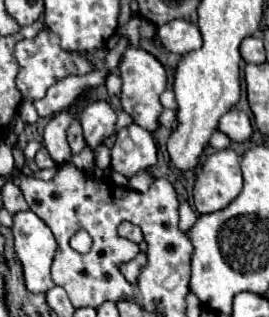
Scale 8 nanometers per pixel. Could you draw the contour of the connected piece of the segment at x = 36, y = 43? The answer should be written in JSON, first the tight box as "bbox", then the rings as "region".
{"bbox":[16,28,92,100],"region":[[[44,28],[32,40],[20,40],[16,44],[16,58],[18,58],[18,64],[20,64],[20,72],[16,76],[16,86],[22,92],[22,96],[28,98],[28,100],[44,98],[46,90],[52,84],[56,84],[58,80],[62,80],[64,76],[92,72],[92,64],[84,56],[78,56],[78,54],[72,54],[72,52],[62,50],[60,48],[60,40],[58,40],[58,34],[50,32],[48,28]]]}

